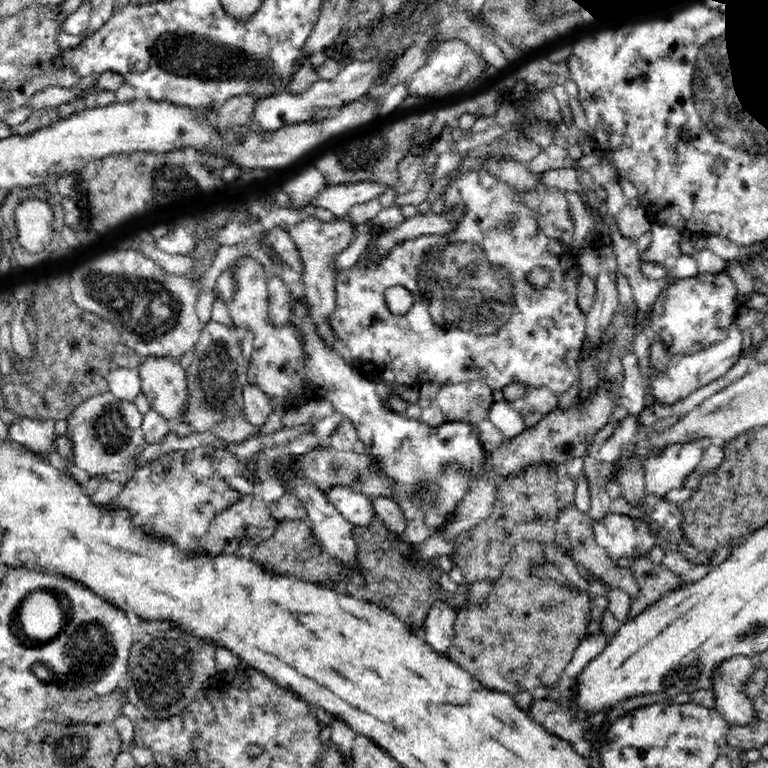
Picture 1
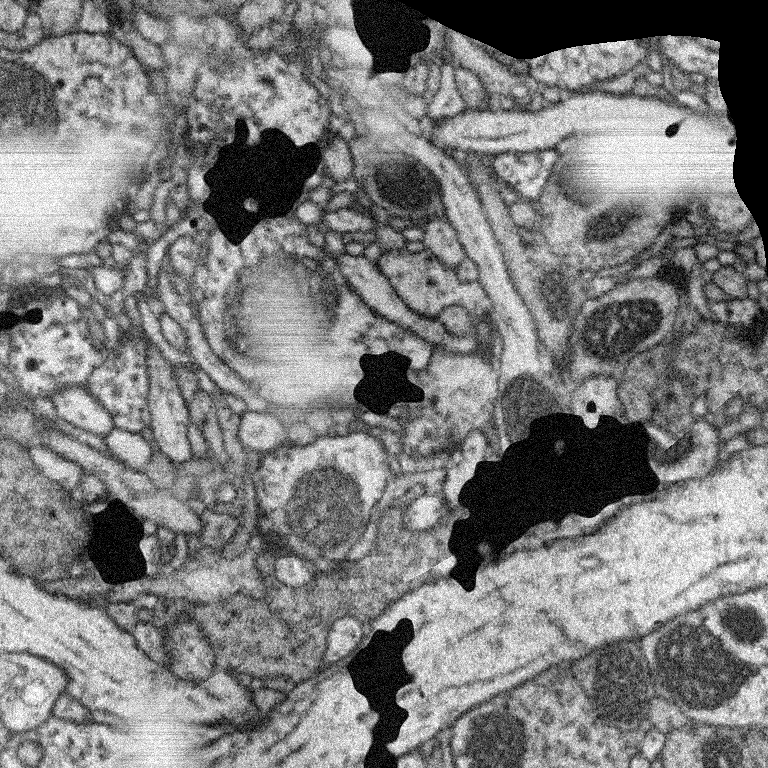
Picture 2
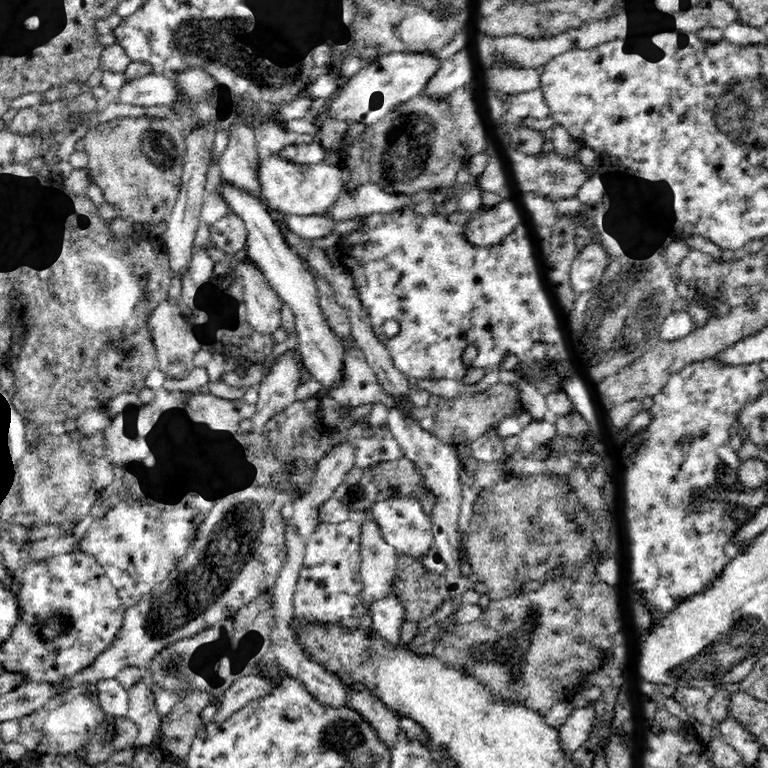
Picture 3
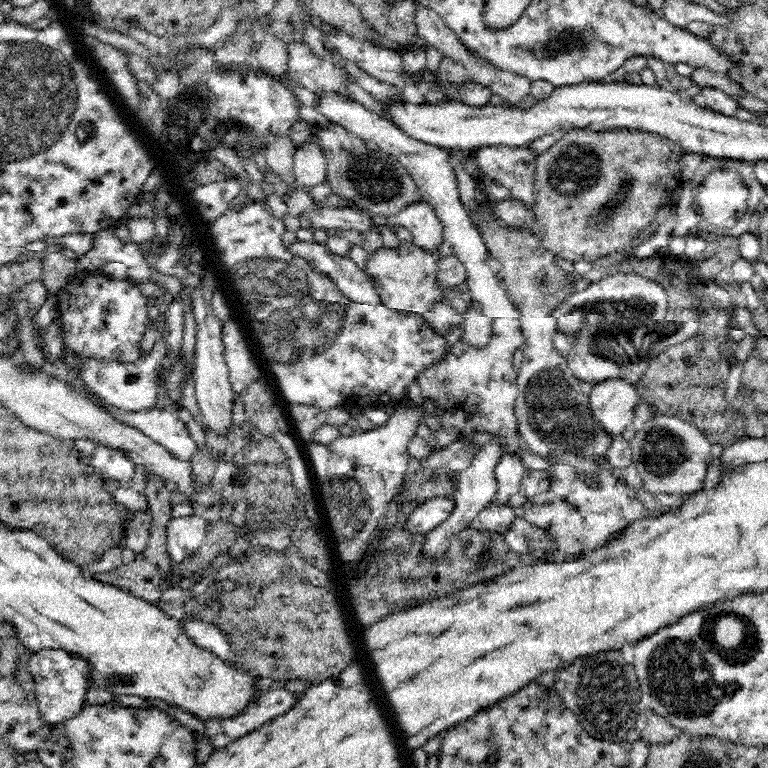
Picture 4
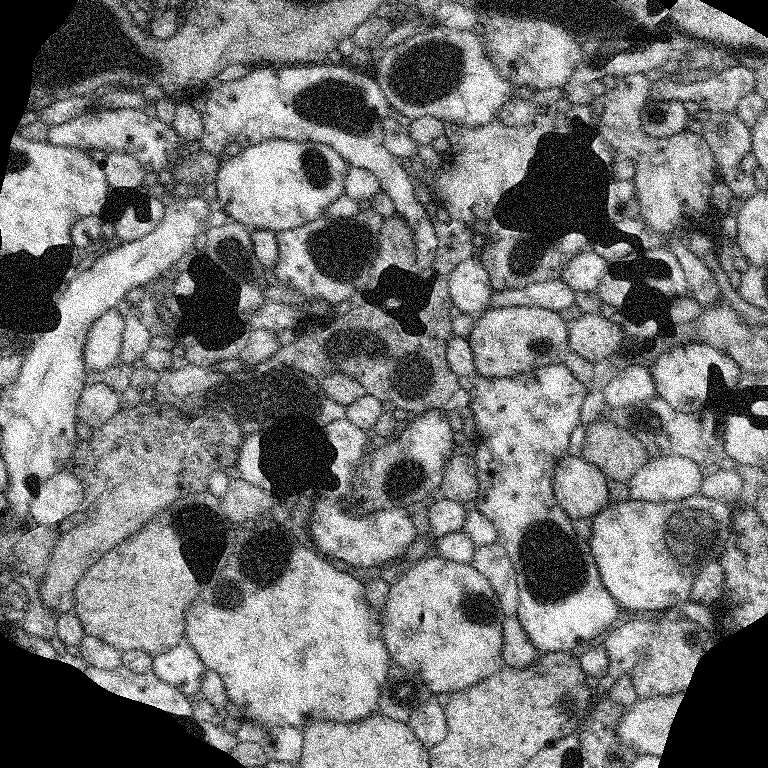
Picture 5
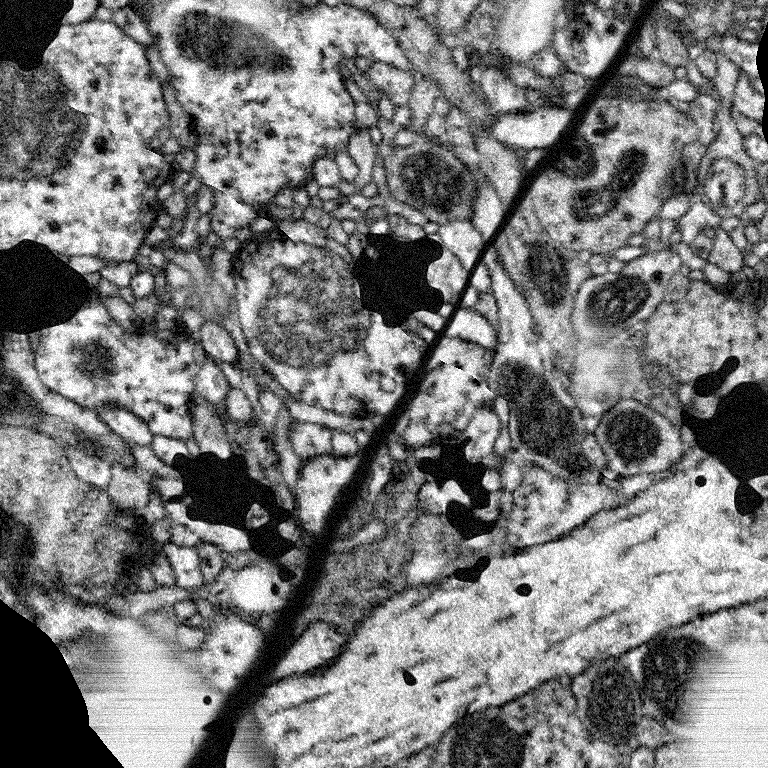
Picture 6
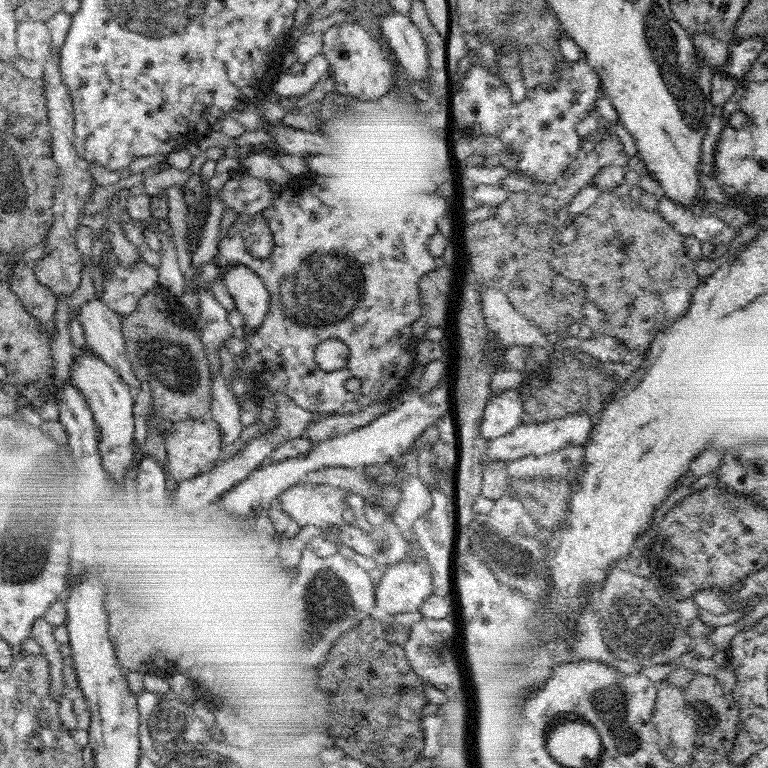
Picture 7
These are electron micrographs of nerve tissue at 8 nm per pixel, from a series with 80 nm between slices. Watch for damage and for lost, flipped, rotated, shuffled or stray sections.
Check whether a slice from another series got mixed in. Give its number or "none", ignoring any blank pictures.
5

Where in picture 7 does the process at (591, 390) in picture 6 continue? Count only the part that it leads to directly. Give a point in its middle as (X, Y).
(404, 587)

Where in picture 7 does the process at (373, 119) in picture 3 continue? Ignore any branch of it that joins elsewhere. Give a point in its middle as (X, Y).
(108, 397)

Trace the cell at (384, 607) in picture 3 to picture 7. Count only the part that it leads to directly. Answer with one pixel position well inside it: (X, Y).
(537, 439)

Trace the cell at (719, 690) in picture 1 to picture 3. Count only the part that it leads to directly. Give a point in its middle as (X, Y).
(730, 730)

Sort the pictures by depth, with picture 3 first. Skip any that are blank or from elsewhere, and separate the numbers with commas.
3, 7, 1, 4, 2, 6

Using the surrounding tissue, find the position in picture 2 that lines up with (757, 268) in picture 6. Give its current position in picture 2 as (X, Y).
(762, 290)

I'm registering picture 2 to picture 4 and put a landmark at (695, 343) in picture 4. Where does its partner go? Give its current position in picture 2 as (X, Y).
(669, 348)

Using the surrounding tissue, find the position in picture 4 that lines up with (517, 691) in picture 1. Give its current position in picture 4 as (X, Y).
(292, 683)

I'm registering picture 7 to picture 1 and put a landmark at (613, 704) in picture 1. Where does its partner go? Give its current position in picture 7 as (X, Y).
(715, 186)

